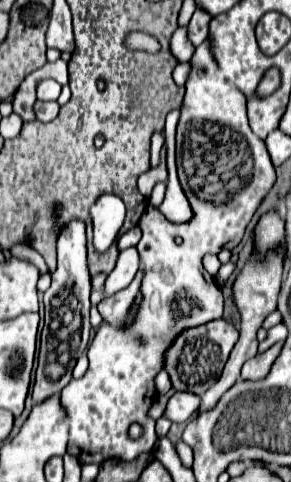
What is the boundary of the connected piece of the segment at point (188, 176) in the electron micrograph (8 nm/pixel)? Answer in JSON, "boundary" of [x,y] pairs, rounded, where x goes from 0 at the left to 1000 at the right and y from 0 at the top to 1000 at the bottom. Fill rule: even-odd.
{"boundary":[[[704,83],[677,95],[663,120],[663,149],[636,174],[636,207],[622,224],[622,249],[608,261],[608,357],[629,386],[629,398],[656,423],[663,452],[643,465],[595,465],[567,456],[540,432],[505,427],[498,444],[478,456],[478,473],[491,481],[471,519],[491,548],[491,581],[485,581],[485,614],[491,622],[471,631],[471,647],[457,664],[416,680],[340,676],[320,710],[306,714],[306,768],[278,788],[244,788],[230,805],[210,813],[210,842],[237,867],[237,921],[230,938],[271,954],[278,967],[333,963],[347,967],[375,950],[450,959],[491,938],[526,938],[540,921],[533,871],[512,867],[512,846],[540,826],[533,780],[567,763],[567,734],[608,705],[608,697],[636,680],[670,680],[746,664],[766,656],[766,610],[739,589],[739,577],[718,573],[698,556],[698,531],[718,523],[753,523],[759,515],[808,515],[842,485],[856,456],[876,436],[924,402],[945,382],[945,344],[924,332],[924,315],[911,295],[869,278],[849,249],[842,199],[814,187],[773,158],[759,158],[746,141],[746,124],[725,108],[725,83]],[[601,490],[636,494],[629,506],[601,506]],[[478,876],[498,888],[498,900],[478,913],[450,913],[436,888]]]}

